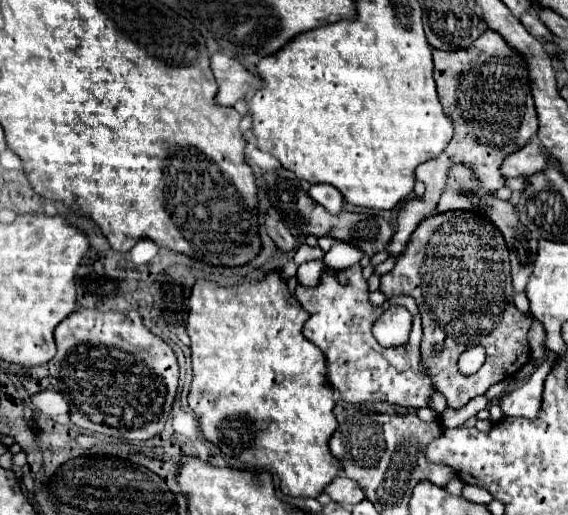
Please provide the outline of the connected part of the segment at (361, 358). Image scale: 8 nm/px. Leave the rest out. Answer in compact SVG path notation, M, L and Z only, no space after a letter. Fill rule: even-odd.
M360 264L344 270L350 278L348 286L340 286L336 282L336 274L324 272L320 284L316 288L296 288L296 298L302 308L310 314L304 336L316 344L326 354L328 380L334 386L336 396L348 402L390 402L402 408L424 408L436 388L432 386L430 376L420 366L420 338L422 324L416 302L410 296L400 296L394 300L386 300L382 306L372 306L368 302L368 284L362 278ZM392 304L408 308L414 318L410 340L400 348L384 348L372 336L372 324L382 316L386 308Z

